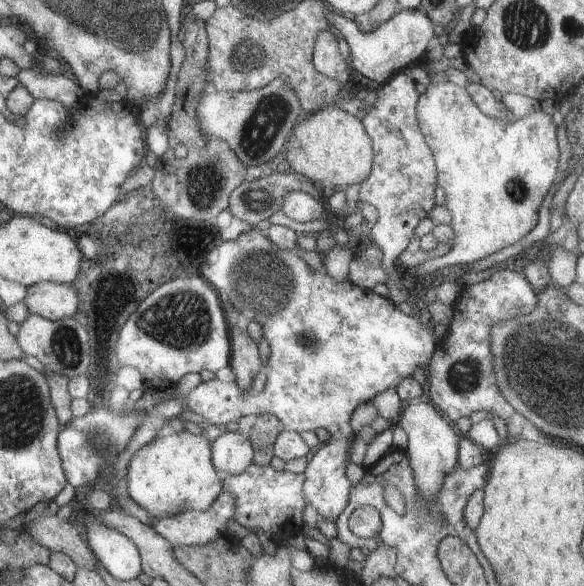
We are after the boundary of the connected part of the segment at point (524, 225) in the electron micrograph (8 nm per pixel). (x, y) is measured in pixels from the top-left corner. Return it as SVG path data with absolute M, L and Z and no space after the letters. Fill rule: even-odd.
M451 80L430 83L425 92L419 95L416 111L421 132L435 157L438 186L444 188L445 205L451 211L451 224L456 236L456 241L448 253L416 266L413 274L415 280L418 280L422 275L443 270L451 264L471 265L475 260L487 258L499 252L501 248L518 243L535 228L541 202L553 187L553 180L557 174L559 136L551 116L541 110L513 123L488 117L481 112L467 89L453 84Z

